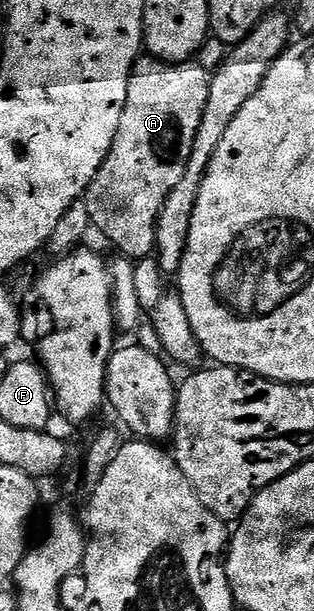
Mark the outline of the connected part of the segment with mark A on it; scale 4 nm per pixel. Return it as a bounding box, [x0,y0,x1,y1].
[84,56,211,260]

